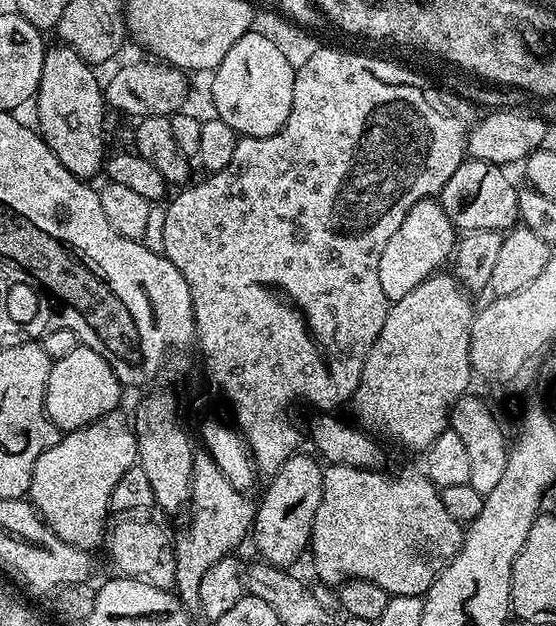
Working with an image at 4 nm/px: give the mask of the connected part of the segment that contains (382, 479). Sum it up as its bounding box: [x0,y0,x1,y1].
[310,466,465,596]

